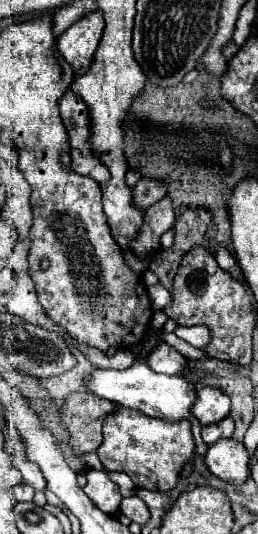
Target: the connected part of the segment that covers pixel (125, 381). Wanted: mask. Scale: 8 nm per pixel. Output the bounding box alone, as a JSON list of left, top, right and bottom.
[85,345,208,457]

